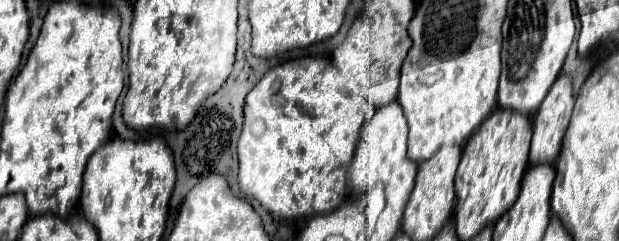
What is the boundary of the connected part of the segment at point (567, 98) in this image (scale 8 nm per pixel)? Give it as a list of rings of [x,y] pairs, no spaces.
[[[560,75],[558,81],[550,87],[550,93],[546,95],[536,113],[530,165],[556,161],[562,147],[562,137],[566,133],[572,115],[572,107],[574,107],[572,81],[568,75]]]

